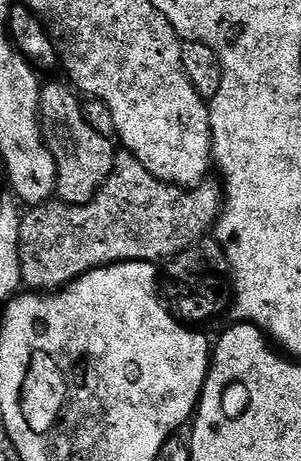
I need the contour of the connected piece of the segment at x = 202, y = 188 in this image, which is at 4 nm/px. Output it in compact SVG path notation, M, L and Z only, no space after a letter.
M119 151L115 155L111 174L88 203L49 202L29 207L23 213L20 221L21 281L32 287L29 289L47 294L74 283L95 268L130 261L157 263L173 258L205 237L219 219L223 209L223 193L219 185L208 183L202 182L191 189L168 184L154 178L131 152Z

